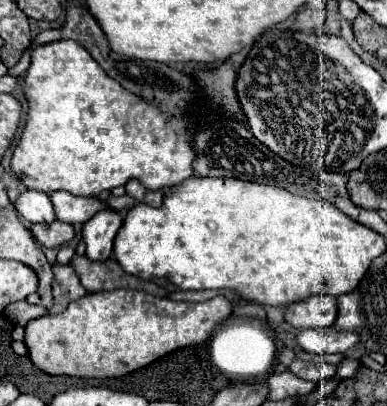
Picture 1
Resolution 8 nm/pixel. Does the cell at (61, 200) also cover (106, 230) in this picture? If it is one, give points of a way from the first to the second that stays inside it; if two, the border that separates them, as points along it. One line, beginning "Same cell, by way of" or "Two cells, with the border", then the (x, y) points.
Two cells, with the border (82, 224), (86, 223), (86, 221), (88, 221), (88, 219), (91, 219), (94, 215), (97, 215), (98, 211), (103, 211), (108, 208)

